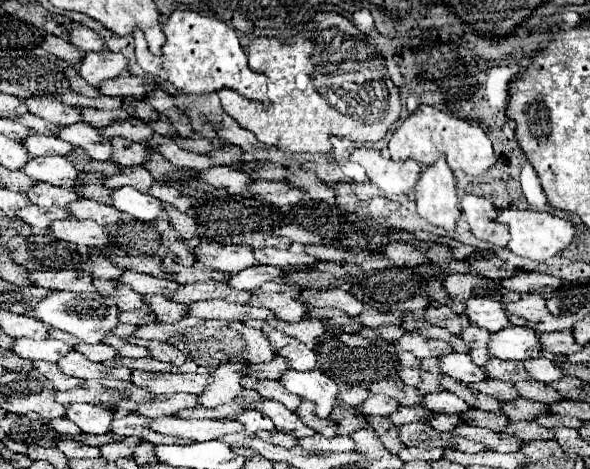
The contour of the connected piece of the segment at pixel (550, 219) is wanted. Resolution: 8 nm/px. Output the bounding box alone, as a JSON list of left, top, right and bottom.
[496,208,574,260]

